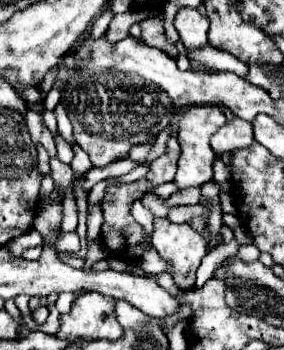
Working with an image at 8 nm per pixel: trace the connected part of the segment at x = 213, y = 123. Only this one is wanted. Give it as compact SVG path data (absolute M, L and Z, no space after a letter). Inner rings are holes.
M197 106L197 108L189 108L181 114L179 118L179 128L177 128L177 138L179 138L179 146L181 146L181 158L179 158L179 166L177 166L177 176L175 176L175 184L179 188L187 188L187 186L195 186L195 184L205 184L211 180L213 176L213 160L215 154L209 146L209 138L227 122L225 114L219 108L211 108L211 106Z

